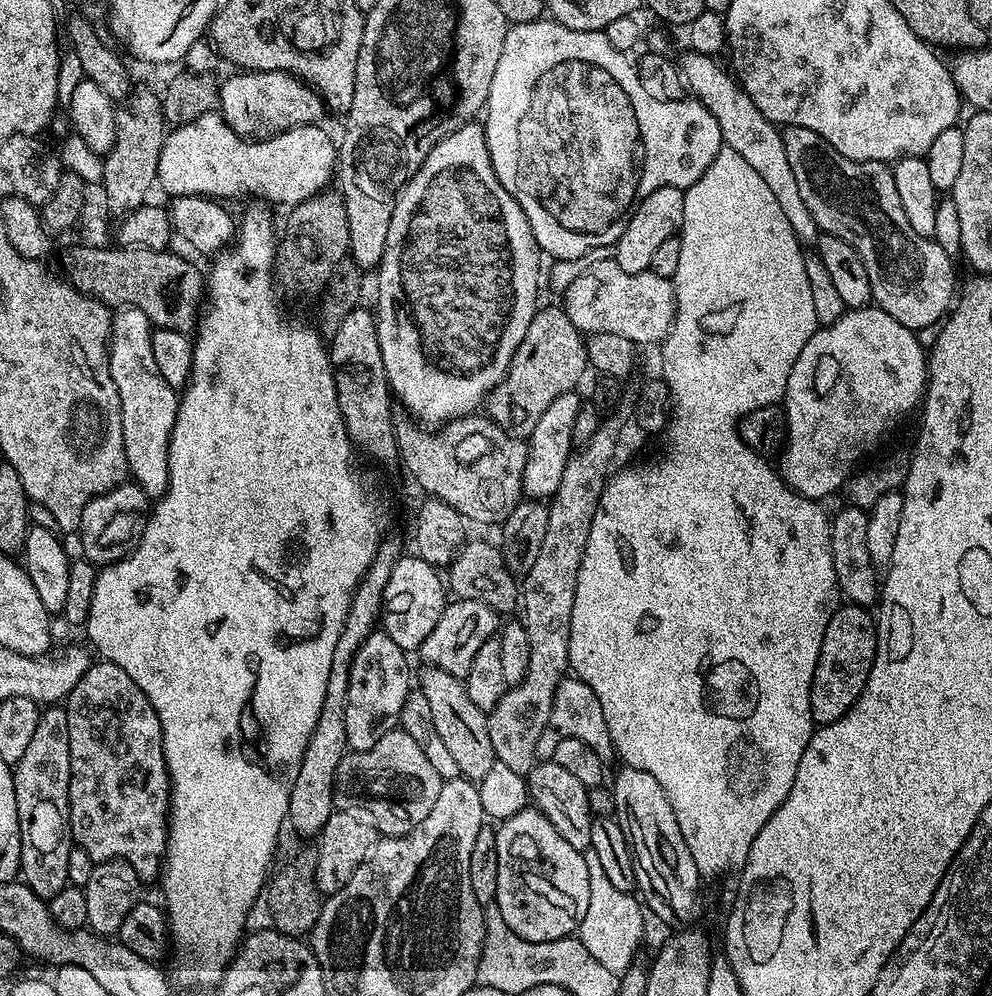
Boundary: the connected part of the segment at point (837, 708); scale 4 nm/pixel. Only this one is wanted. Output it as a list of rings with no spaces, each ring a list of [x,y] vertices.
[[[844,602],[831,613],[822,638],[822,650],[810,686],[812,723],[839,725],[841,718],[856,705],[870,678],[876,657],[876,622],[867,607]]]

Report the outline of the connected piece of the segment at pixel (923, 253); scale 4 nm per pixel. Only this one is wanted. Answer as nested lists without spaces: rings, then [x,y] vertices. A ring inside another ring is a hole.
[[[794,124],[785,127],[782,135],[786,159],[790,162],[790,170],[794,170],[794,178],[798,178],[798,190],[802,190],[802,202],[810,206],[810,214],[814,214],[821,233],[842,238],[858,250],[866,266],[866,274],[870,274],[875,307],[886,310],[890,318],[913,330],[928,328],[931,324],[939,325],[949,315],[958,292],[956,272],[952,269],[954,260],[935,240],[922,234],[914,234],[910,221],[906,219],[906,210],[902,210],[891,167],[879,160],[846,158],[838,154],[838,150],[834,150],[834,146],[826,142],[826,138],[822,138],[815,130],[806,130],[806,126]]]

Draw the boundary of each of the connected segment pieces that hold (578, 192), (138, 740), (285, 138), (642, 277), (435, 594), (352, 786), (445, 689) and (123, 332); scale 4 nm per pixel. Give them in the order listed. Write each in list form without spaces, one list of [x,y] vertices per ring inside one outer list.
[[[541,18],[531,20],[525,24],[512,24],[506,34],[506,43],[502,45],[502,58],[498,58],[498,66],[494,70],[494,82],[490,82],[490,94],[486,111],[482,116],[482,127],[484,129],[484,137],[486,138],[486,146],[490,150],[490,162],[494,166],[494,174],[498,178],[498,182],[502,182],[502,186],[506,186],[506,190],[511,192],[512,196],[518,202],[518,206],[522,206],[522,210],[526,214],[526,218],[530,222],[530,230],[536,239],[536,246],[541,253],[557,256],[560,260],[568,260],[575,262],[579,256],[586,254],[590,250],[594,250],[598,246],[613,246],[620,236],[626,230],[626,226],[630,222],[630,218],[635,214],[637,206],[641,204],[647,196],[654,194],[654,190],[659,188],[682,188],[688,189],[694,182],[698,182],[698,178],[702,178],[702,174],[710,166],[710,162],[714,162],[714,158],[722,147],[720,139],[720,131],[718,130],[718,122],[714,120],[714,114],[710,114],[710,110],[706,110],[706,106],[702,106],[695,99],[685,98],[682,100],[659,100],[658,98],[650,98],[650,94],[646,94],[646,90],[642,90],[642,82],[636,73],[635,63],[625,55],[619,52],[614,46],[610,46],[610,42],[604,37],[603,32],[583,32],[582,30],[570,30],[564,24],[559,24],[557,20],[551,18]]]
[[[109,660],[94,662],[82,674],[78,686],[68,695],[66,709],[69,716],[70,734],[70,782],[69,782],[69,826],[75,847],[81,848],[93,862],[106,860],[124,860],[138,874],[141,882],[148,882],[161,875],[164,863],[164,849],[168,846],[168,818],[170,815],[170,785],[168,767],[162,750],[162,726],[158,722],[158,714],[154,714],[154,706],[150,706],[150,698],[138,690],[138,685],[122,666],[114,666]]]
[[[211,110],[202,113],[200,117],[194,118],[193,121],[188,121],[185,124],[177,124],[164,137],[164,145],[162,152],[158,158],[158,174],[156,179],[159,187],[164,187],[168,191],[169,197],[174,196],[206,196],[209,198],[225,198],[224,196],[244,196],[249,192],[250,195],[256,196],[252,198],[264,198],[266,196],[270,200],[277,200],[280,204],[288,204],[287,206],[295,206],[302,203],[306,198],[316,196],[319,192],[325,191],[329,187],[328,179],[331,181],[334,176],[334,165],[338,155],[337,145],[334,140],[328,137],[328,132],[319,123],[315,124],[299,124],[293,128],[287,128],[285,132],[279,132],[277,136],[270,136],[267,140],[257,140],[253,142],[251,139],[240,136],[232,127],[227,124],[219,111]]]
[[[615,260],[598,262],[588,272],[580,272],[568,284],[562,301],[564,313],[582,334],[622,334],[638,346],[659,345],[676,317],[676,295],[669,277],[653,272],[626,274]]]
[[[415,554],[401,555],[400,561],[390,570],[390,580],[386,582],[384,601],[380,607],[379,623],[382,631],[405,652],[412,654],[426,640],[426,634],[434,630],[446,603],[446,584],[441,573],[431,564]]]
[[[397,726],[382,734],[370,750],[349,751],[342,762],[338,762],[332,803],[340,806],[347,802],[355,806],[372,819],[381,837],[405,836],[420,825],[430,810],[434,810],[434,801],[438,799],[438,790],[442,790],[443,785],[438,770],[430,766],[418,742]]]
[[[431,666],[421,667],[418,690],[426,694],[430,711],[434,713],[434,727],[442,737],[442,743],[448,747],[450,755],[456,761],[460,776],[465,780],[479,782],[486,778],[490,766],[497,760],[494,746],[490,746],[490,730],[487,715],[474,706],[466,686],[459,676],[451,676],[446,670]]]
[[[121,307],[112,318],[110,363],[120,395],[122,438],[128,472],[135,483],[146,486],[149,493],[156,494],[168,483],[168,439],[176,417],[178,392],[162,378],[154,362],[152,331],[142,310]]]

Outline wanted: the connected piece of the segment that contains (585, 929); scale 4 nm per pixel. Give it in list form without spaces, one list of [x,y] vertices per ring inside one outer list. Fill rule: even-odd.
[[[589,850],[584,853],[586,870],[590,874],[590,906],[586,906],[586,918],[582,918],[578,929],[578,938],[606,966],[606,970],[623,974],[633,967],[636,951],[640,948],[640,939],[644,936],[644,920],[640,917],[642,904],[635,895],[618,890],[610,883],[610,878],[602,874],[596,866],[596,856]]]

